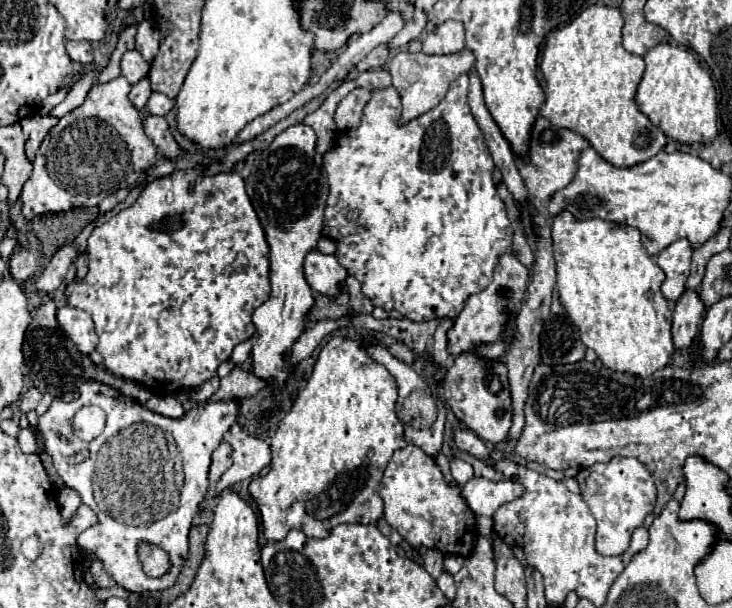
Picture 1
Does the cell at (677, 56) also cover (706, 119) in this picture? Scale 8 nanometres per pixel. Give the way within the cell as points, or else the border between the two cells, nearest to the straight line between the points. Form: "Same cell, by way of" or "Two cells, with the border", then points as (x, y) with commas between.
Same cell, by way of (693, 68), (701, 84), (701, 107)

